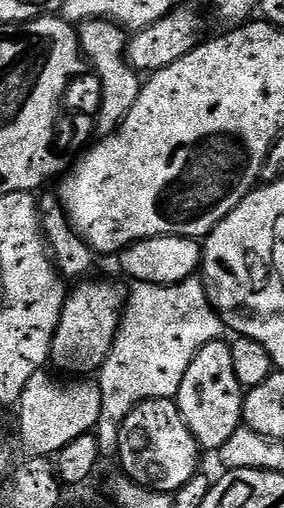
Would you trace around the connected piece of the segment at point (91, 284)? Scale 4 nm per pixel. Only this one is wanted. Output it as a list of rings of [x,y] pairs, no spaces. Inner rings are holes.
[[[92,279],[81,280],[77,284],[81,285],[65,296],[60,322],[52,339],[50,361],[53,366],[56,364],[64,375],[92,375],[99,371],[104,360],[108,358],[116,333],[120,330],[122,293],[108,281],[88,280]]]

